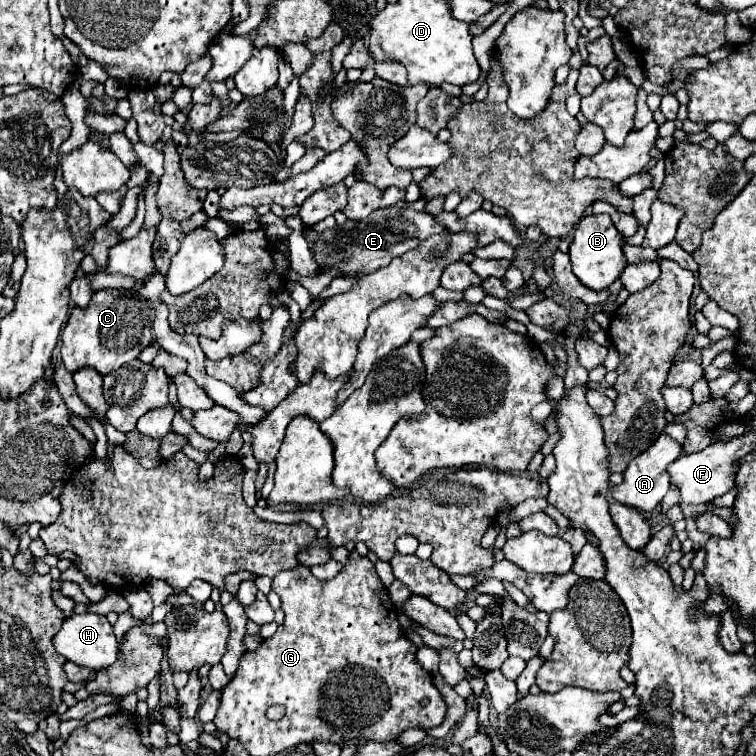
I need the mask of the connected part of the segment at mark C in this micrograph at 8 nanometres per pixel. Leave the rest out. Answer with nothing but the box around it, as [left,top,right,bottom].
[61,289,151,375]

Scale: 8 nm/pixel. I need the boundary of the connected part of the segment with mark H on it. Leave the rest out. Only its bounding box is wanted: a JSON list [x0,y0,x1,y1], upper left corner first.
[53,613,119,671]

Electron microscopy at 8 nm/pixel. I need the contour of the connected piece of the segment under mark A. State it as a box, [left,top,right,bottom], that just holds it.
[611,433,681,513]

